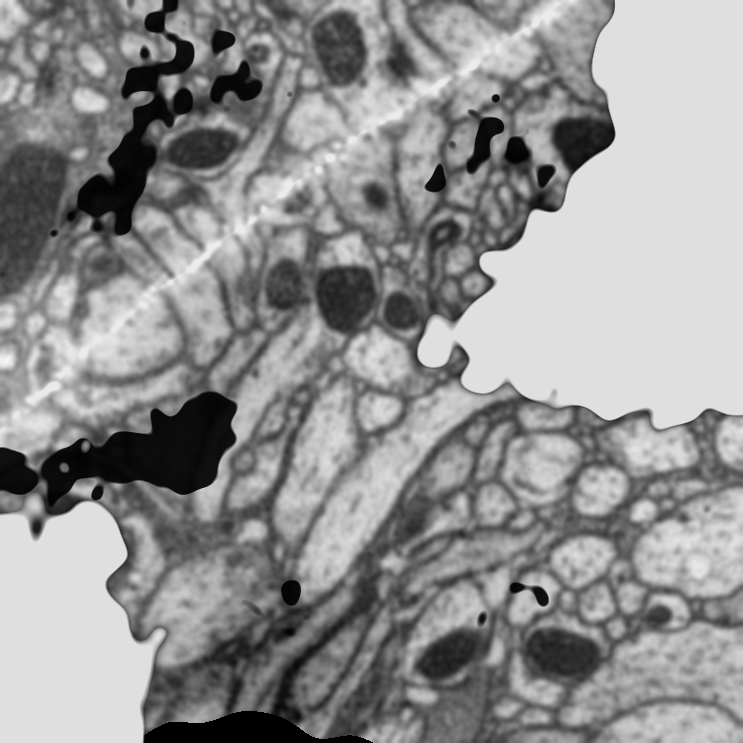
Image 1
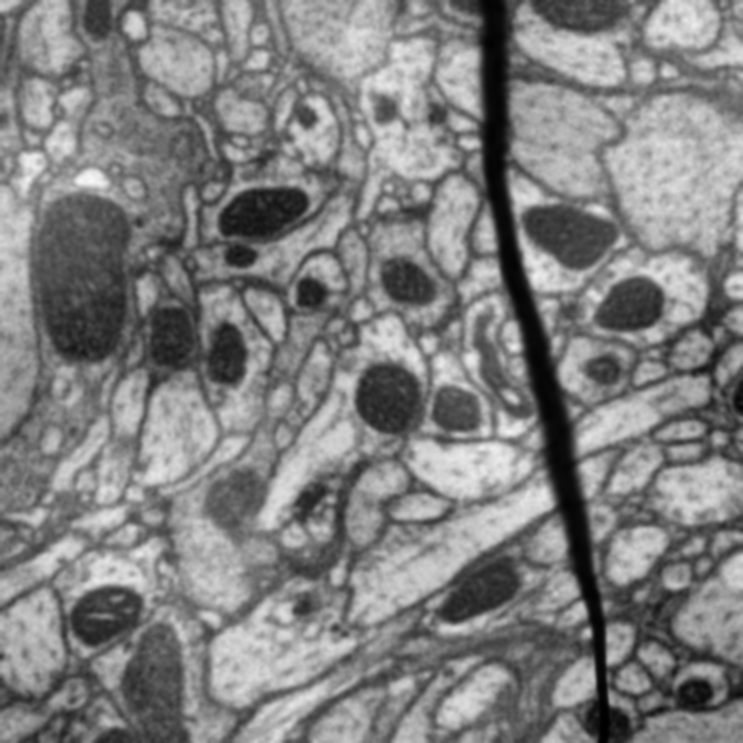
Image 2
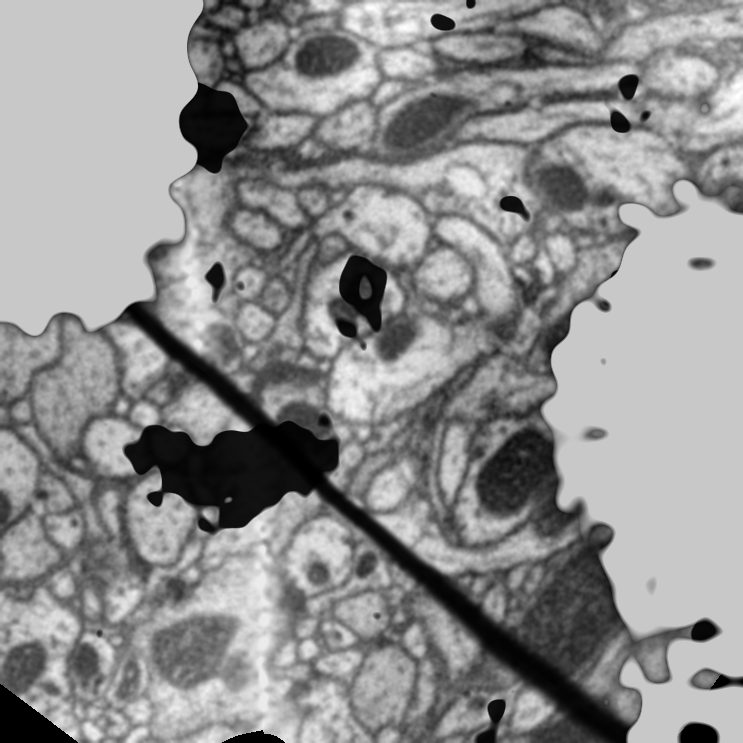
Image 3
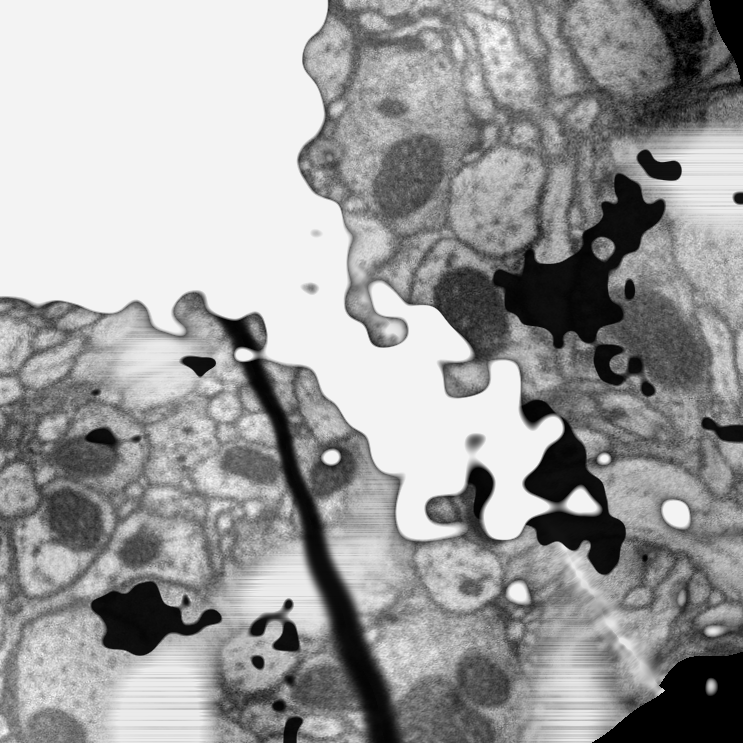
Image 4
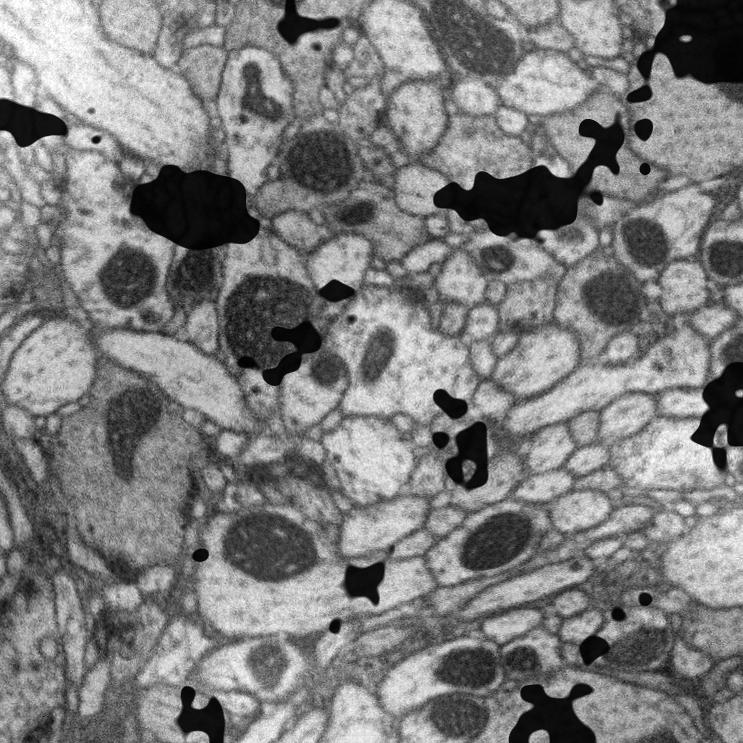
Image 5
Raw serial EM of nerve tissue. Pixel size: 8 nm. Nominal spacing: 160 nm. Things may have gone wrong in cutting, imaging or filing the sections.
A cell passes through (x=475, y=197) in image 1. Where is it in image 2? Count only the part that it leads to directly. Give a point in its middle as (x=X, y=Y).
(x=485, y=276)

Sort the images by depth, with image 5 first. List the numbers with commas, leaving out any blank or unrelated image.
5, 4, 3, 2, 1

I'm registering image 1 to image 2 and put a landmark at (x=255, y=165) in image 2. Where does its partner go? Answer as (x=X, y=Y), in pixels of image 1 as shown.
(x=204, y=104)

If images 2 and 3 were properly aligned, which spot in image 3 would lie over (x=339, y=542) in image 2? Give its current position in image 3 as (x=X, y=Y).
(x=534, y=232)

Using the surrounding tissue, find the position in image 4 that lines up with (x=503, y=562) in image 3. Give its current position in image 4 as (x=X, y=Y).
(x=551, y=368)

